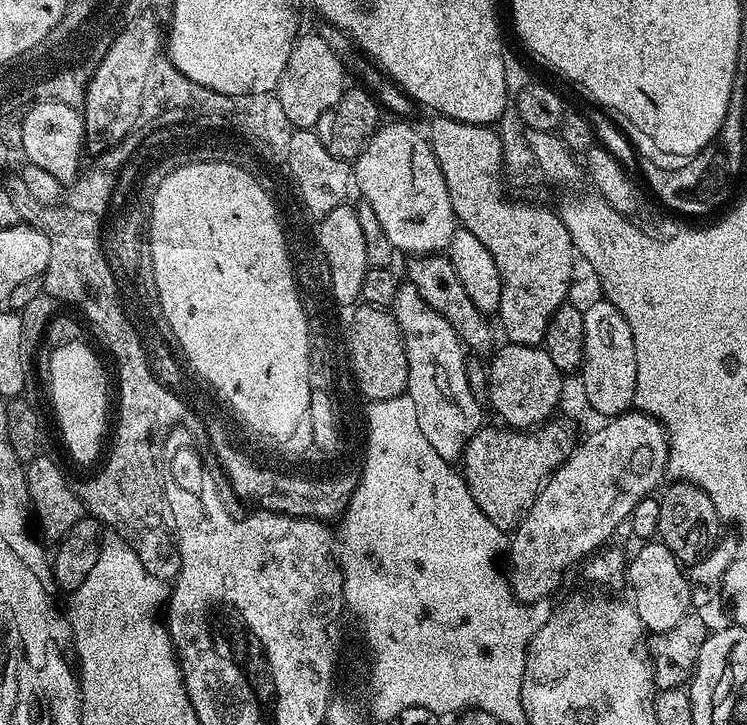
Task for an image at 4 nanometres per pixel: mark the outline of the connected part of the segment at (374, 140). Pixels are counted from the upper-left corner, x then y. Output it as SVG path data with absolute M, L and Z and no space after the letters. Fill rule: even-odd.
M390 120L392 122L383 123L376 132L368 140L367 145L364 147L363 151L359 153L356 159L353 161L353 183L356 190L363 195L363 201L371 206L374 210L374 214L378 217L378 222L382 225L382 230L386 231L386 238L390 239L390 242L395 246L399 253L406 253L406 256L413 255L435 255L443 253L450 242L450 238L453 237L458 224L457 218L453 214L453 203L450 202L449 188L446 186L445 176L441 172L441 166L437 162L436 155L433 153L432 146L429 144L427 137L420 131L420 133L412 128L410 125L406 124L407 121L404 120Z

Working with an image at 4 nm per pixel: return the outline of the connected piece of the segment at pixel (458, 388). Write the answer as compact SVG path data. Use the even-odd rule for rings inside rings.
M404 282L399 285L390 311L398 322L406 350L406 395L414 398L418 426L422 426L422 434L426 436L426 442L434 446L438 458L459 461L470 437L485 423L485 409L470 392L466 378L466 349L450 322L446 322L446 318L442 318L442 314L438 314L438 310L434 310L434 306L430 306L430 302L426 302L412 284Z

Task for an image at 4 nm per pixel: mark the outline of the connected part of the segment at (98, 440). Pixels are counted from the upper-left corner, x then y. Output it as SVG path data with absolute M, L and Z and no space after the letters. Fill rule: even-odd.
M83 339L75 340L74 342L66 342L65 344L57 344L55 347L51 349L52 353L48 356L48 392L52 395L52 408L56 411L56 424L60 427L60 436L64 439L64 444L68 447L68 452L73 456L74 459L77 460L80 464L92 464L96 459L99 461L102 456L102 449L106 444L106 436L104 440L104 431L109 431L110 428L110 416L108 420L108 384L110 388L110 376L104 373L104 364L102 361L96 357L96 352L91 348L90 345L84 344L85 341Z

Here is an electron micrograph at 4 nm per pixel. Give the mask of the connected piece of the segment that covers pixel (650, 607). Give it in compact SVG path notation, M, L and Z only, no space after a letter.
M644 542L626 564L626 588L632 591L630 603L635 608L642 626L649 633L665 632L678 626L690 614L692 599L687 571L665 544Z

